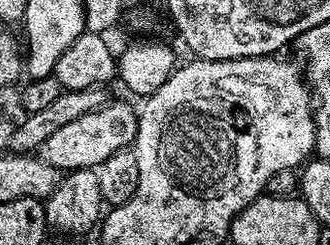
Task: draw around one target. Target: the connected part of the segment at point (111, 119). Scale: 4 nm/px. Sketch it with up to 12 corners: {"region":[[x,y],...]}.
{"region":[[106,102],[43,141],[62,173],[132,148],[137,111]]}

